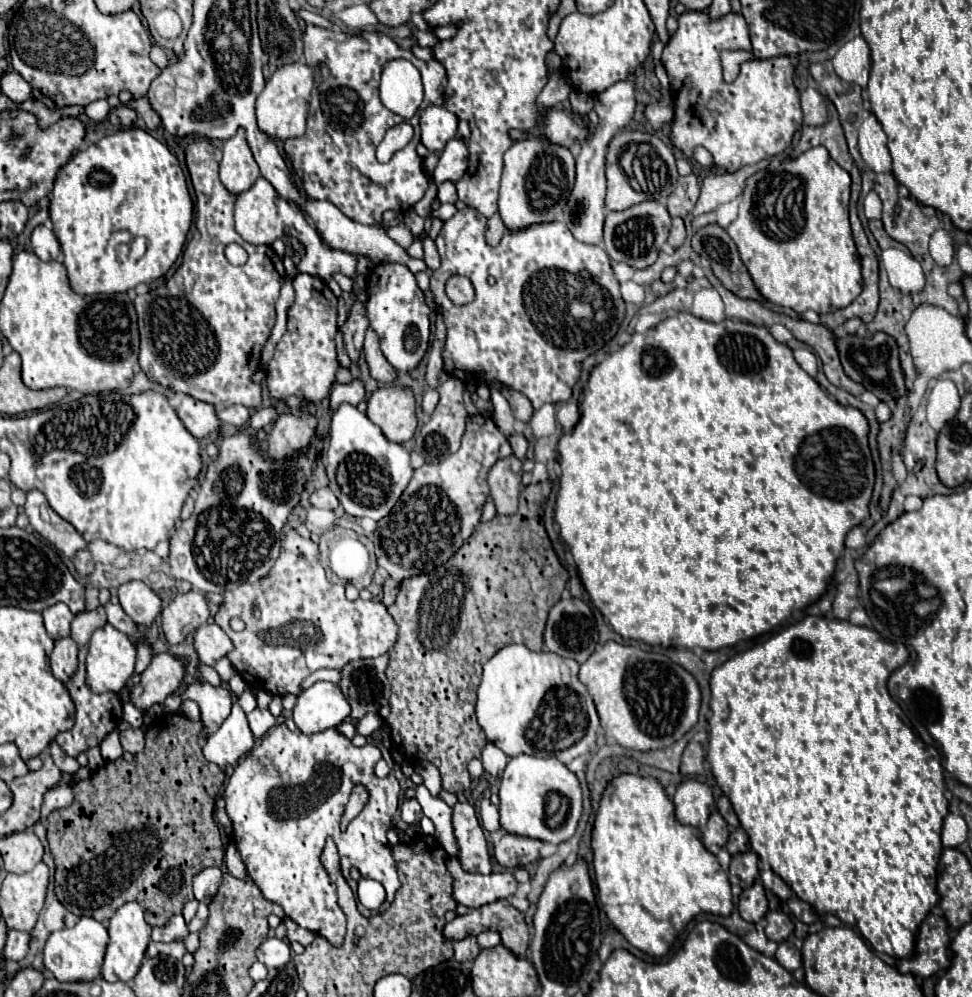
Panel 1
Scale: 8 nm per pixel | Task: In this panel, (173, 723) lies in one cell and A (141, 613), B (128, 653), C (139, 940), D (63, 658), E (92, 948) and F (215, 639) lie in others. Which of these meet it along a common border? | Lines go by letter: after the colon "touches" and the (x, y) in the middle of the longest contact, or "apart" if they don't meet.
A: apart
B: apart
C: touches (139, 905)
D: apart
E: touches (93, 917)
F: apart

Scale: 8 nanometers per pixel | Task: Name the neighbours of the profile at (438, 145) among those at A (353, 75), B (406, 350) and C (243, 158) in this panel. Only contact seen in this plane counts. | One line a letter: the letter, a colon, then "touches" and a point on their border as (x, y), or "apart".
A: touches (420, 128)
B: apart
C: apart

